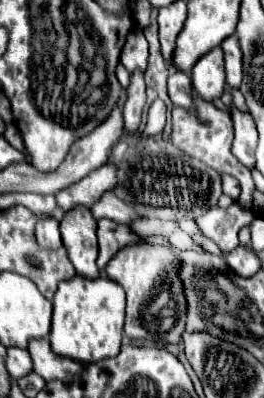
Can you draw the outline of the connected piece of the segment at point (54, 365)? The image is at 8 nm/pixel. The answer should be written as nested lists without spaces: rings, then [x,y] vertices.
[[[49,338],[31,340],[31,344],[29,344],[27,350],[29,350],[31,358],[33,358],[33,370],[35,370],[35,374],[39,374],[41,378],[45,378],[47,382],[51,382],[51,380],[71,382],[85,368],[83,362],[79,362],[79,360],[71,360],[67,356],[57,356],[51,350]]]

